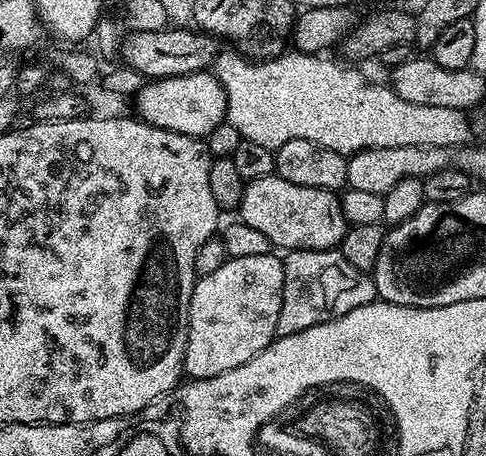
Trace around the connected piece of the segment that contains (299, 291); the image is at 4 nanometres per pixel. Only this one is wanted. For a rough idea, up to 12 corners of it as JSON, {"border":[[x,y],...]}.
{"border":[[341,250],[284,259],[278,335],[375,302]]}

